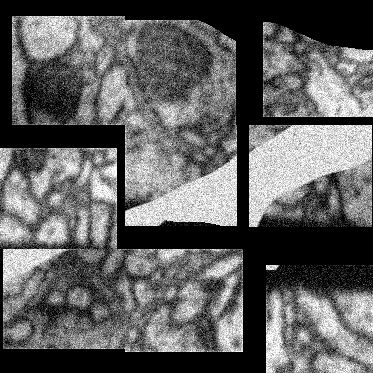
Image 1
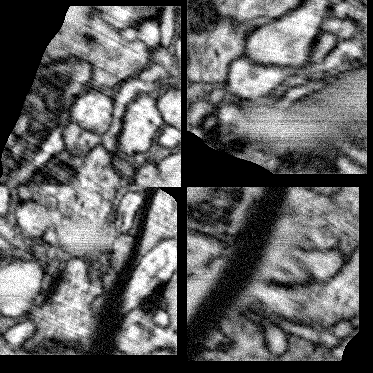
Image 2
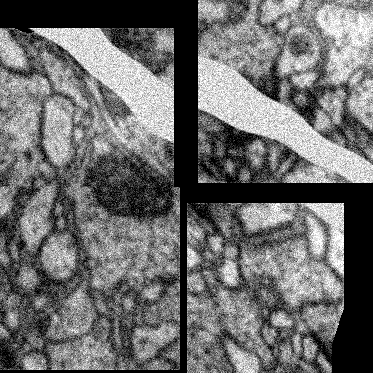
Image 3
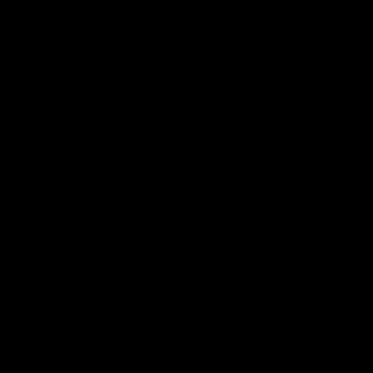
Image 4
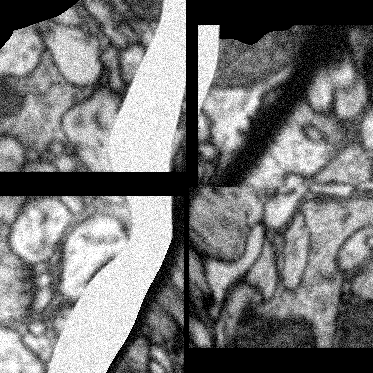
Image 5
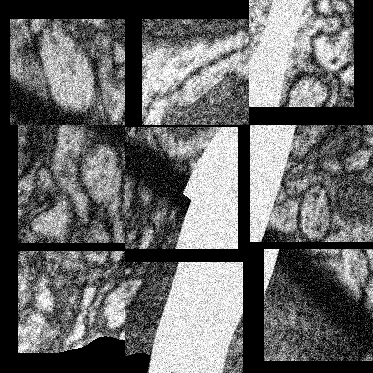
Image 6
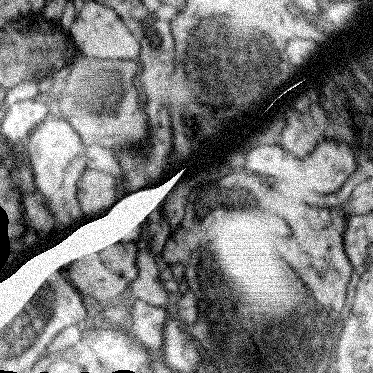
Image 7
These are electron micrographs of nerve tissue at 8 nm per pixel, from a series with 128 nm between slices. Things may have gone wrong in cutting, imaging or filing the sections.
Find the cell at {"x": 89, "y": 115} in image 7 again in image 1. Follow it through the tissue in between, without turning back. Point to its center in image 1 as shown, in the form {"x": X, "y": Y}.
{"x": 115, "y": 85}

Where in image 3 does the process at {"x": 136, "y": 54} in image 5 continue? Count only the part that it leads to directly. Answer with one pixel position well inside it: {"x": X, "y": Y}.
{"x": 63, "y": 79}

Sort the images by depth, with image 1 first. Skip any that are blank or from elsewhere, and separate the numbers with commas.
1, 2, 3, 5, 6, 7

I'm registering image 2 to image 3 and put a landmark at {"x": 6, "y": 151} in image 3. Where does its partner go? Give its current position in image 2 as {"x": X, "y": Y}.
{"x": 69, "y": 180}

